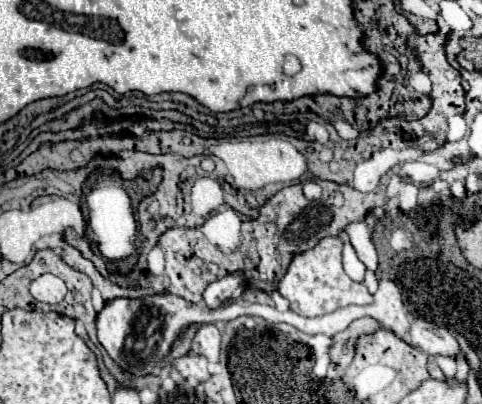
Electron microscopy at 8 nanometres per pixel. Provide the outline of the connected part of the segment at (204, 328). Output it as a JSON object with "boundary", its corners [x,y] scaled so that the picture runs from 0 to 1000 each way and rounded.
{"boundary":[[[419,802],[398,847],[398,871],[427,881],[436,896],[452,891],[456,871],[456,822],[444,802]]]}

